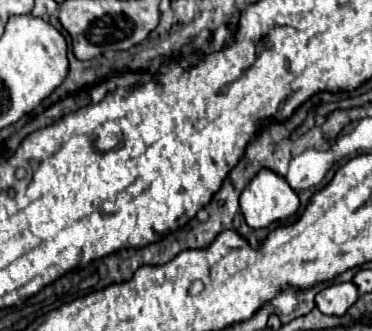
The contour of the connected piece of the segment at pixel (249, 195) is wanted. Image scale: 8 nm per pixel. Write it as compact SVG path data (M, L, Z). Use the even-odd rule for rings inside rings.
M261 169L251 179L251 183L243 189L239 201L241 201L241 213L243 213L245 221L247 221L247 225L253 227L253 229L269 227L273 221L289 219L299 209L299 197L297 197L297 193L289 187L289 183L281 175L277 175L271 169Z

